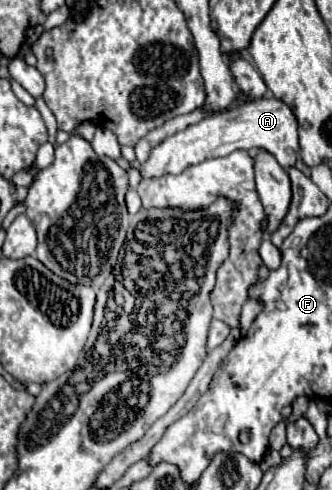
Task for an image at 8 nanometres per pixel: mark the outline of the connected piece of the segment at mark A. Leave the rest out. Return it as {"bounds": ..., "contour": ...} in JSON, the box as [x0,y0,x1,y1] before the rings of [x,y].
{"bounds":[141,97,299,177],"contour":[[[261,97],[261,99],[249,99],[235,107],[229,107],[227,111],[213,113],[205,119],[201,119],[195,125],[189,125],[185,131],[179,131],[177,135],[165,139],[159,147],[153,149],[153,155],[143,163],[141,175],[143,177],[157,177],[163,173],[181,173],[185,167],[193,163],[201,163],[211,157],[229,155],[237,149],[243,151],[255,151],[265,149],[273,153],[283,169],[289,169],[295,165],[299,155],[299,133],[297,133],[297,117],[293,109],[275,97]]]}

